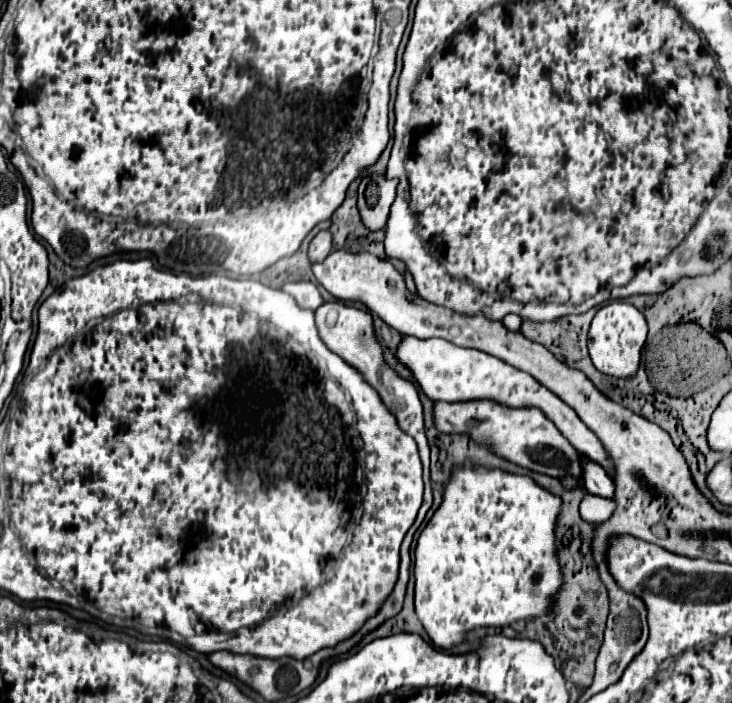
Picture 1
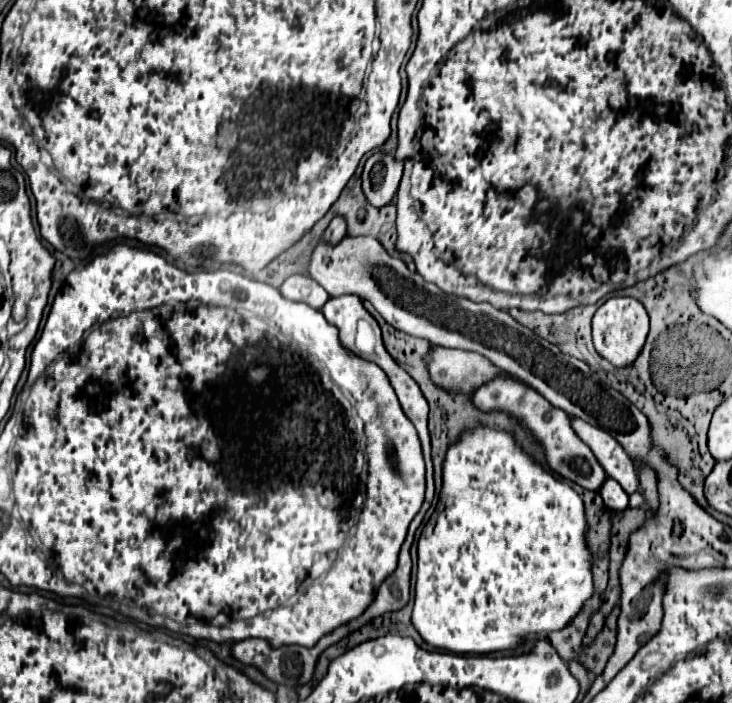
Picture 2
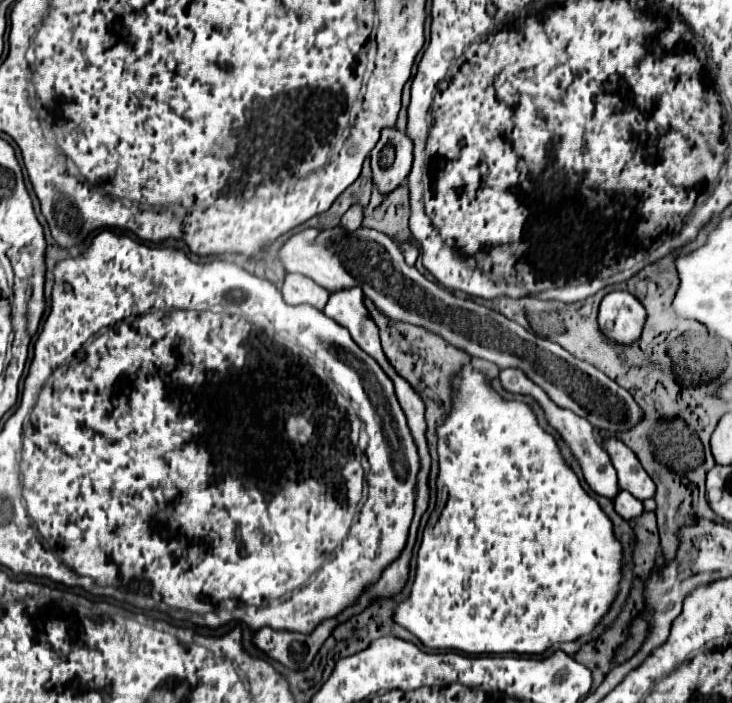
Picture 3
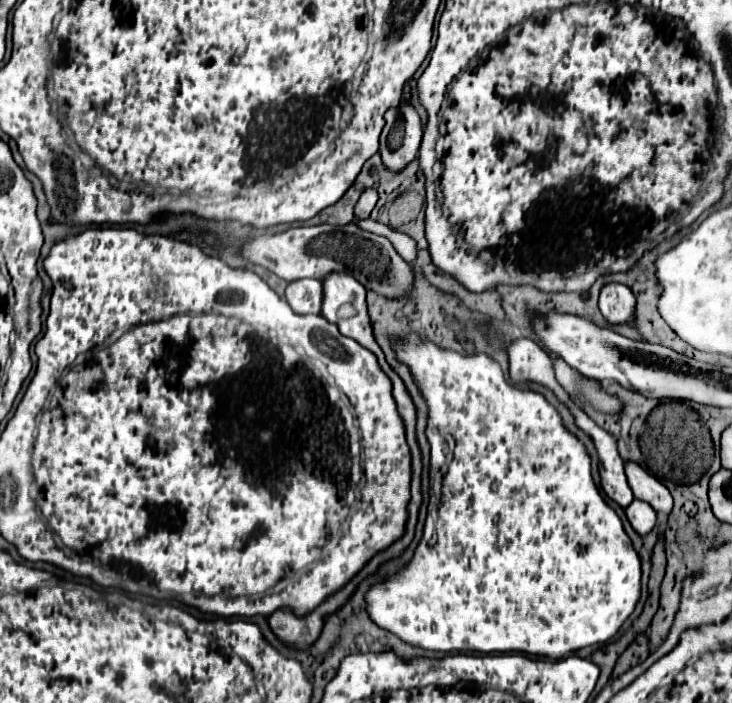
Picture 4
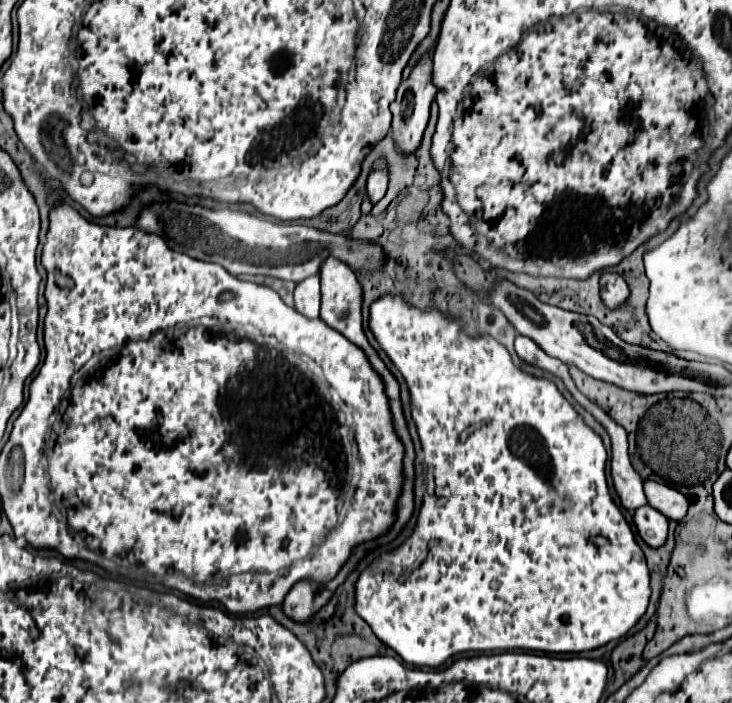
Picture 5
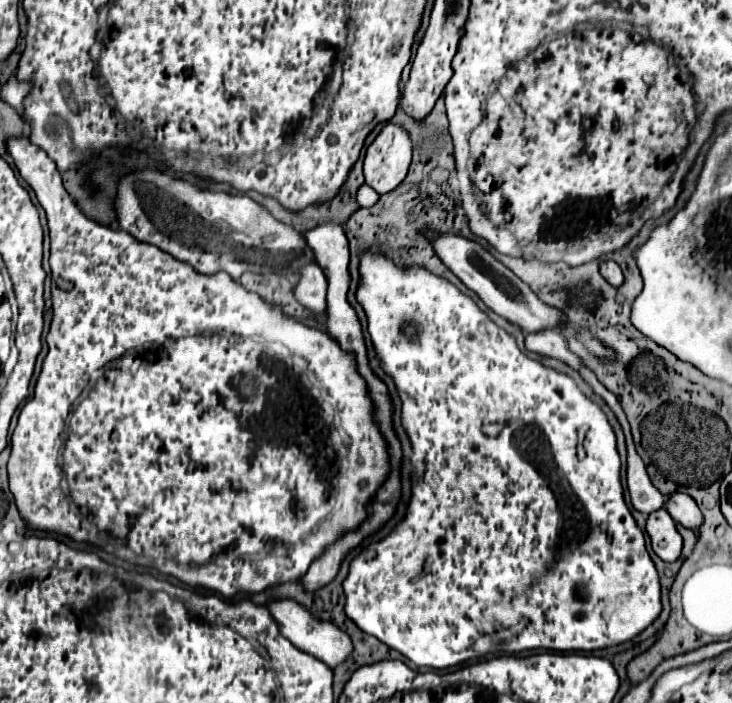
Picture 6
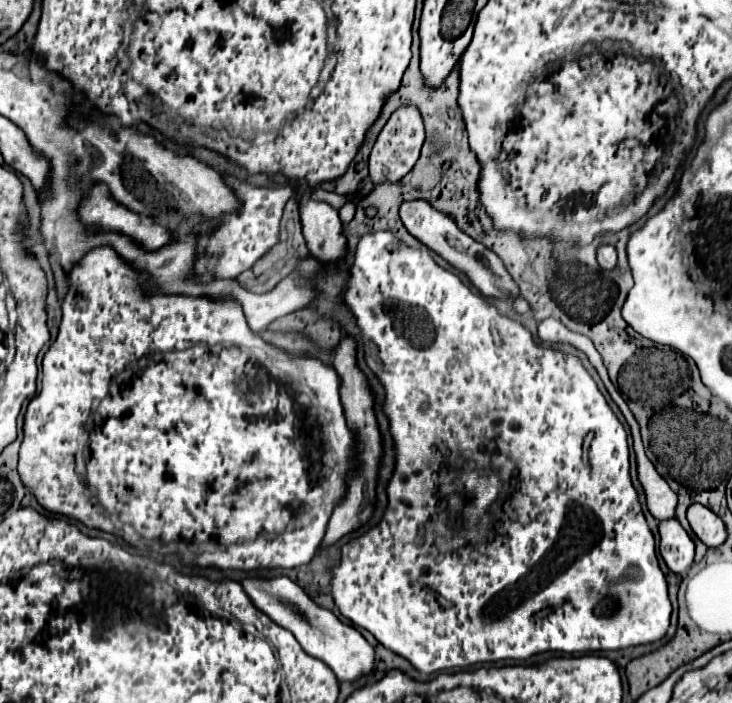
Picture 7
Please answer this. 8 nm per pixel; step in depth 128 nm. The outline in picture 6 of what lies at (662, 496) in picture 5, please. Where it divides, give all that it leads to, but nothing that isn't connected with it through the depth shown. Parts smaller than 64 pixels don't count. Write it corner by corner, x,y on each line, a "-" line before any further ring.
674,492
670,496
664,498
664,508
668,510
668,514
672,516
674,522
696,530
700,528
700,508
696,506
696,502
682,492

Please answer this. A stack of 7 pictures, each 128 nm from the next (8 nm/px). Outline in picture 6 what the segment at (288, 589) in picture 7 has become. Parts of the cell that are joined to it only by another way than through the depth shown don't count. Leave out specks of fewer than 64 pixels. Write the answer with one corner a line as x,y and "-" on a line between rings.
280,600
280,602
272,602
268,606
270,614
276,618
276,622
280,624
280,632
294,644
298,646
300,650
306,650
308,654
316,656
318,660
322,660
324,664
328,664
330,668
334,668
336,664
344,662
350,652
352,652
352,644
348,642
348,634
342,632
340,628
336,628
334,624
328,624
328,622
316,622
314,616
310,616
310,612
296,604
294,600

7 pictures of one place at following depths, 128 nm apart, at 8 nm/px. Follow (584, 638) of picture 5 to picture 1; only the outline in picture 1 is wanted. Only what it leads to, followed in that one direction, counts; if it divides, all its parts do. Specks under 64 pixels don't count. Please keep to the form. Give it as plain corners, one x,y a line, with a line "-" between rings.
464,464
464,468
452,472
444,500
422,530
415,549
415,612
436,646
450,648
460,644
466,632
474,628
508,626
516,620
550,614
552,594
562,586
554,544
554,520
560,512
560,504
562,500
544,492
528,476
472,468
472,464

